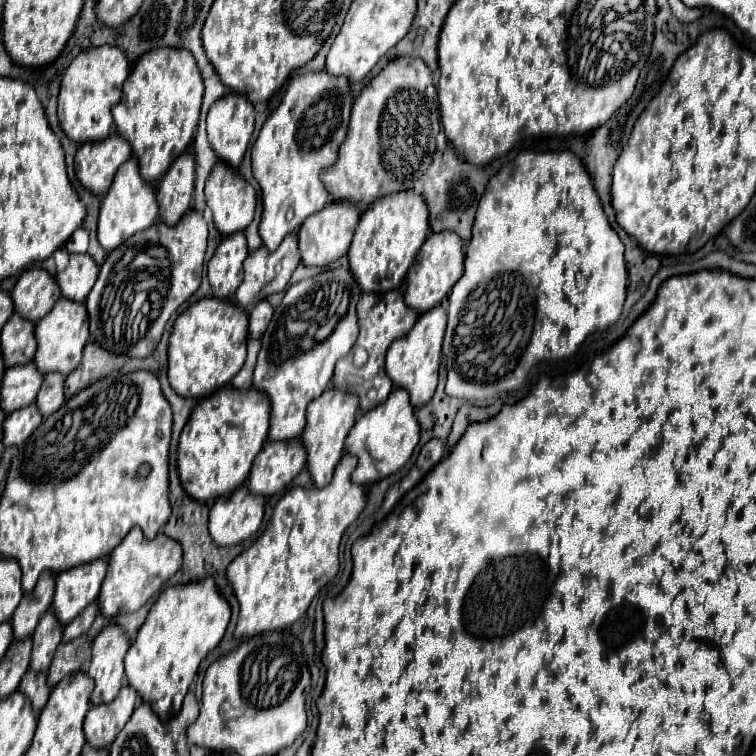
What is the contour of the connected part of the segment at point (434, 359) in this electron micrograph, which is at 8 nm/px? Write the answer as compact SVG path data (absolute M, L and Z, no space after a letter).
M436 305L434 309L422 313L414 329L408 335L394 341L386 353L385 371L396 387L402 387L410 393L412 407L426 405L436 391L444 329L446 329L446 307Z

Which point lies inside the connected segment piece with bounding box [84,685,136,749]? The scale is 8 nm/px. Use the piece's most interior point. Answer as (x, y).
(103, 722)

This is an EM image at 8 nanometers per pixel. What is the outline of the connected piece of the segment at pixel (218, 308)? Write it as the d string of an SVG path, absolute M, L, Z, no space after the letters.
M206 297L200 299L198 303L190 305L186 311L178 315L174 321L174 329L170 335L170 345L168 345L168 379L172 389L180 397L208 397L216 389L222 389L230 385L232 377L242 369L244 359L246 359L246 343L248 343L248 315L240 309L236 309L228 301L218 301L216 297Z

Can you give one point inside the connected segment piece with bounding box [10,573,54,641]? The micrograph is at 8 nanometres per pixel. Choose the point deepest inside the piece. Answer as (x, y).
(33, 605)

